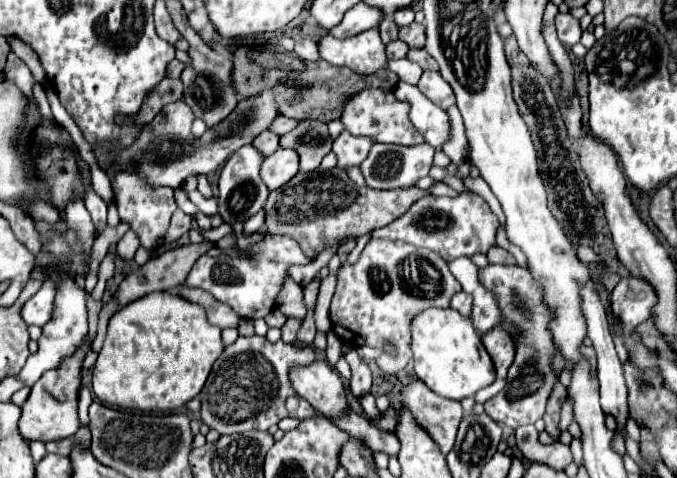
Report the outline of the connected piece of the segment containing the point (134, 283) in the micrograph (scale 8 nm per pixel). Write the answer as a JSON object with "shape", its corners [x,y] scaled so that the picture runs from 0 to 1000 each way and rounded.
{"shape":[[[276,508],[276,513],[267,513],[267,517],[261,517],[261,521],[244,525],[244,529],[238,529],[238,533],[229,538],[229,542],[220,542],[211,559],[199,563],[196,571],[191,571],[191,575],[182,584],[182,592],[176,596],[176,605],[173,605],[173,626],[176,626],[179,642],[188,638],[188,634],[194,634],[194,630],[199,630],[199,626],[205,626],[205,621],[211,621],[211,617],[217,617],[217,613],[226,613],[226,609],[250,609],[250,605],[258,605],[258,600],[270,596],[276,571],[279,571],[282,559],[285,559],[285,550],[291,546],[291,538],[297,538],[300,529],[306,529],[306,521],[309,521],[306,508],[300,508],[300,513]]]}

